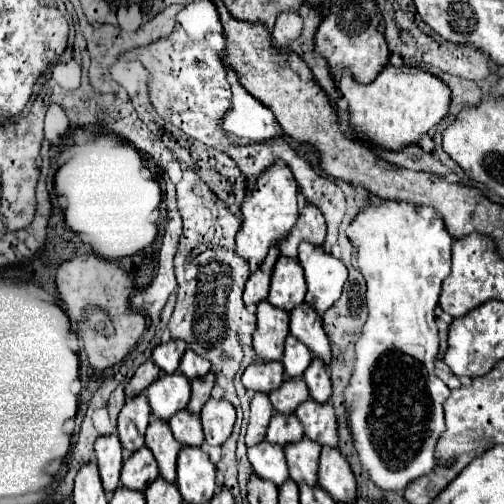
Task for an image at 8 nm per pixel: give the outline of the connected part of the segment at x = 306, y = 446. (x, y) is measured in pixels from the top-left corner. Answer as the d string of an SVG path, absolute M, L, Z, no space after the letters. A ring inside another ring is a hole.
M304 438L298 446L286 446L286 462L290 478L296 484L316 484L316 470L318 470L318 458L320 458L320 446Z

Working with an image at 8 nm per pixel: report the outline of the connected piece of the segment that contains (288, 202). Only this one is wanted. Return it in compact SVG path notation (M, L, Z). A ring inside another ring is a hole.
M278 162L278 166L272 166L266 172L262 172L262 178L254 182L250 196L242 202L244 222L236 236L236 254L250 264L252 272L260 268L270 248L278 248L280 242L286 240L292 226L296 224L298 220L296 196L298 196L298 186L290 168L284 162Z

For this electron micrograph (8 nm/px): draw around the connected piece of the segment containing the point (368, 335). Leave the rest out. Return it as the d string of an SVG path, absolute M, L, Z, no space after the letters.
M382 202L380 206L366 206L364 210L360 210L360 214L354 218L354 222L348 226L346 230L350 242L354 244L354 266L362 272L364 280L366 280L366 304L368 304L368 320L360 332L360 338L356 342L356 360L354 360L354 370L352 370L352 378L344 390L344 406L346 406L346 426L352 434L354 440L354 450L358 452L358 460L362 464L362 468L368 472L368 478L384 492L404 492L406 486L410 482L414 482L420 476L426 476L434 470L436 466L436 456L434 456L434 446L440 438L440 434L444 432L444 400L450 396L450 388L434 374L434 362L436 362L436 354L438 354L438 346L440 346L440 338L438 338L438 326L436 326L436 316L434 310L438 306L438 296L440 296L440 286L442 280L450 274L450 248L452 248L452 236L446 232L442 218L436 214L434 208L430 206L414 206L408 202Z

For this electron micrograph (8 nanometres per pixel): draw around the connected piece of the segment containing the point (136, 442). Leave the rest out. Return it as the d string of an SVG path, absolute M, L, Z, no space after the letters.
M140 394L124 404L118 416L118 438L126 452L136 452L144 446L144 432L150 422L150 406L146 396Z

